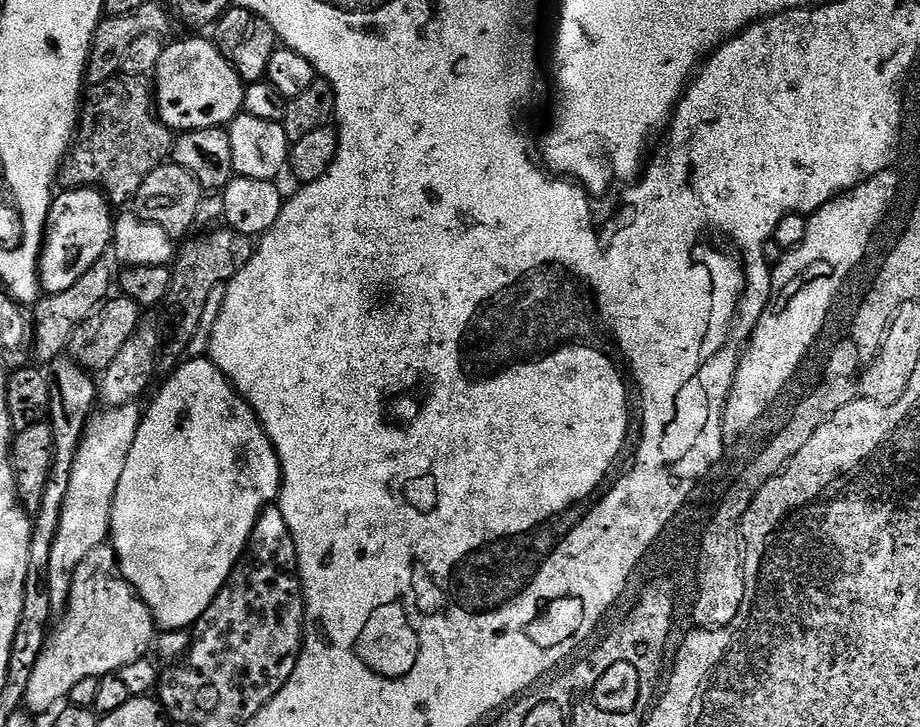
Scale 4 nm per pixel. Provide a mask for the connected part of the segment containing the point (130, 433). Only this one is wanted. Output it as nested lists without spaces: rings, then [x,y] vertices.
[[[104,410],[101,416],[93,415],[83,425],[84,437],[72,456],[72,469],[64,484],[65,498],[57,520],[56,536],[49,550],[47,579],[60,584],[69,579],[83,559],[93,555],[108,536],[112,495],[116,481],[120,480],[130,446],[134,444],[140,425],[141,413],[132,410]]]

